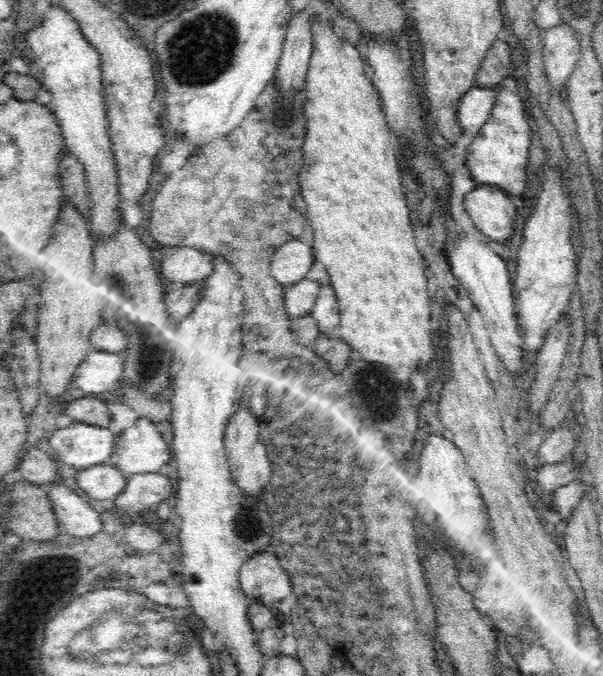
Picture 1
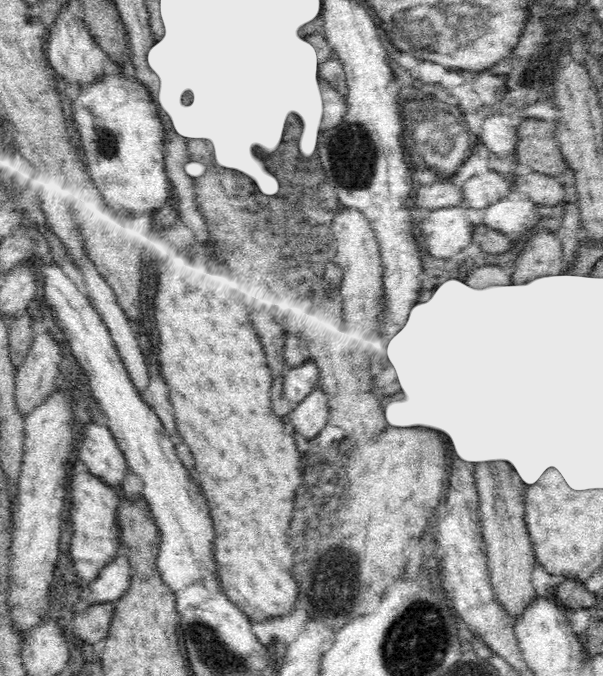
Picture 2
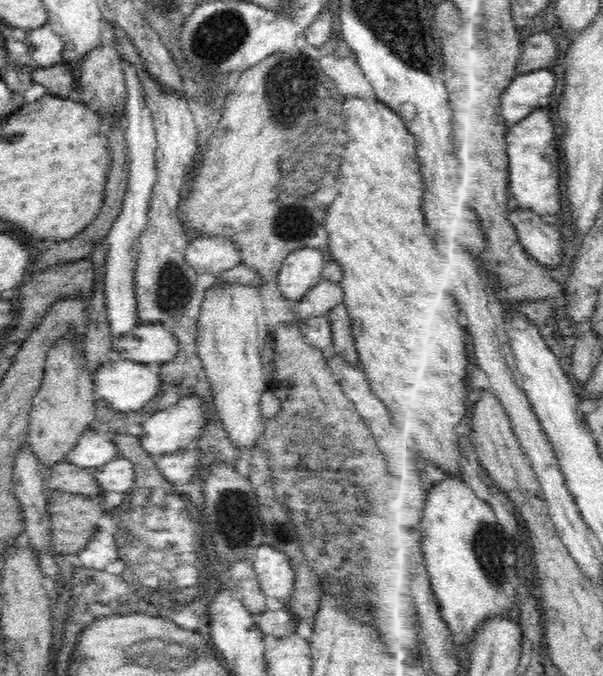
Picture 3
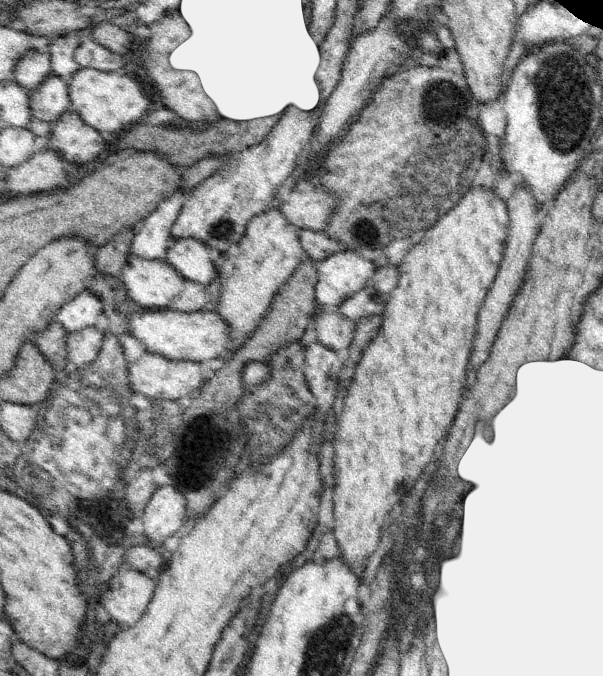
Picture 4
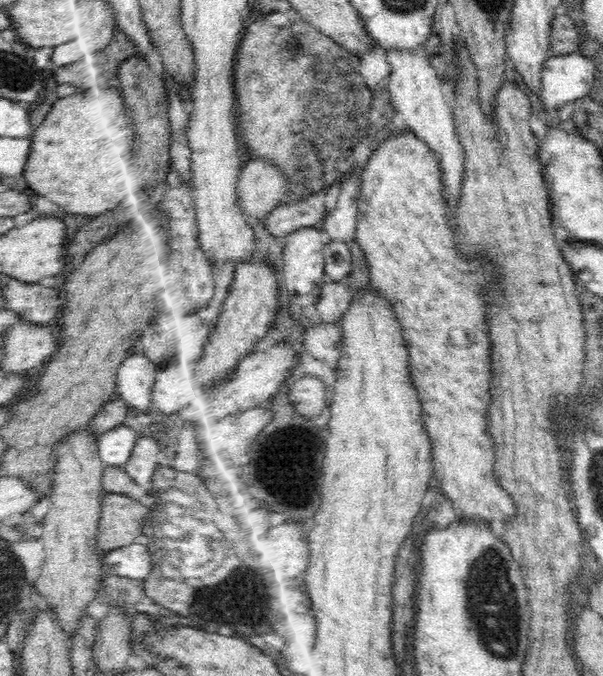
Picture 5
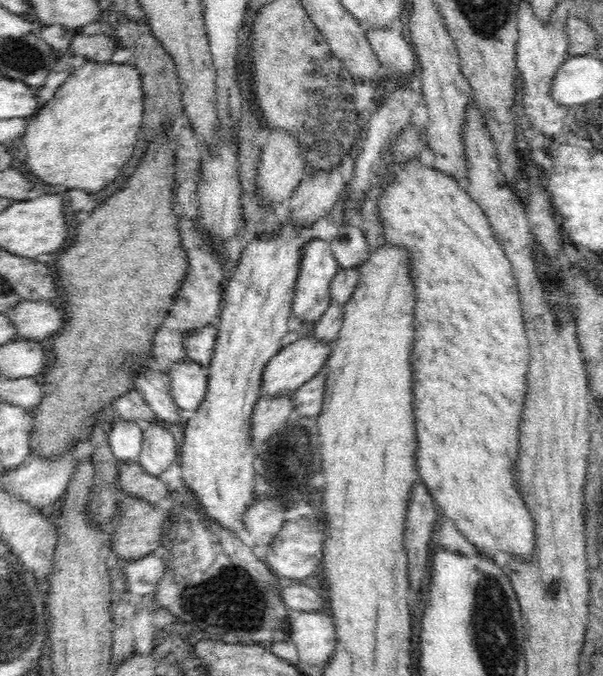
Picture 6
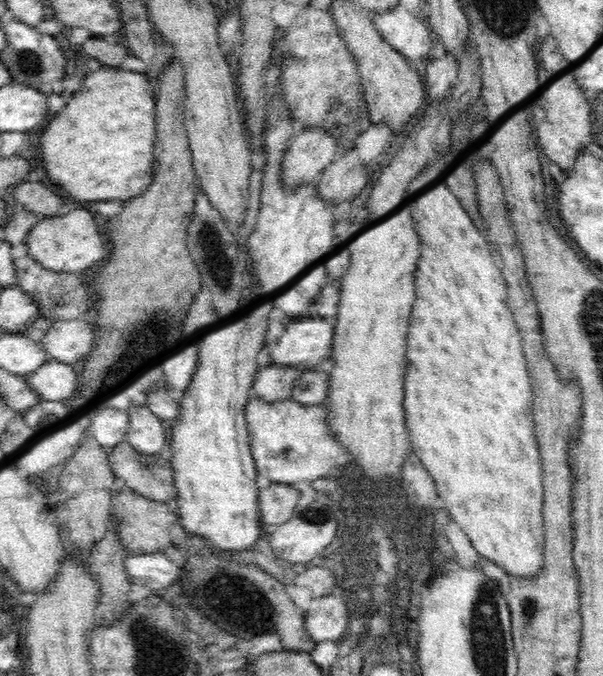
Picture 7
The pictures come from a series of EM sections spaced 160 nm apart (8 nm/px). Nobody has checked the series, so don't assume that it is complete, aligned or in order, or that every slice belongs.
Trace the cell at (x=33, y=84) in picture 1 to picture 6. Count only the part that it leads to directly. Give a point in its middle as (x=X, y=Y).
(x=83, y=136)

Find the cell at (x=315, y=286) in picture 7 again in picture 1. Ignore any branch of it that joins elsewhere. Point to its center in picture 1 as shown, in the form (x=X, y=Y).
(x=291, y=261)

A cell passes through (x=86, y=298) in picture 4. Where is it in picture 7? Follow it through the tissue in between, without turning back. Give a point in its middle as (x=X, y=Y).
(x=109, y=427)

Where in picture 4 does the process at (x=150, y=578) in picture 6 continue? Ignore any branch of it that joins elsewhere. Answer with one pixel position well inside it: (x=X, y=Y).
(x=18, y=423)

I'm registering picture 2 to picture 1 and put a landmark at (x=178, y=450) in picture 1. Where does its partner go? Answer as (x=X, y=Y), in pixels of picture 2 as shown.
(x=421, y=223)

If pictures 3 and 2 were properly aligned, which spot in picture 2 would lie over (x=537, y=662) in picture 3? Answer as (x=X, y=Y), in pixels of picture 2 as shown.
(x=41, y=9)

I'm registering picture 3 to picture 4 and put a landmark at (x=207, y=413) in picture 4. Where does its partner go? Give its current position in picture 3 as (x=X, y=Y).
(x=260, y=462)

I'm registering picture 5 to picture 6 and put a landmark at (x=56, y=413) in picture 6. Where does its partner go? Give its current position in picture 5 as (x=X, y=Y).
(x=56, y=432)

